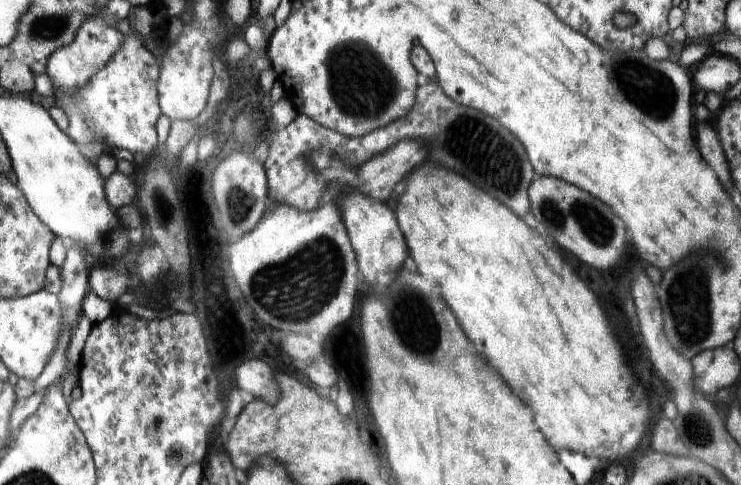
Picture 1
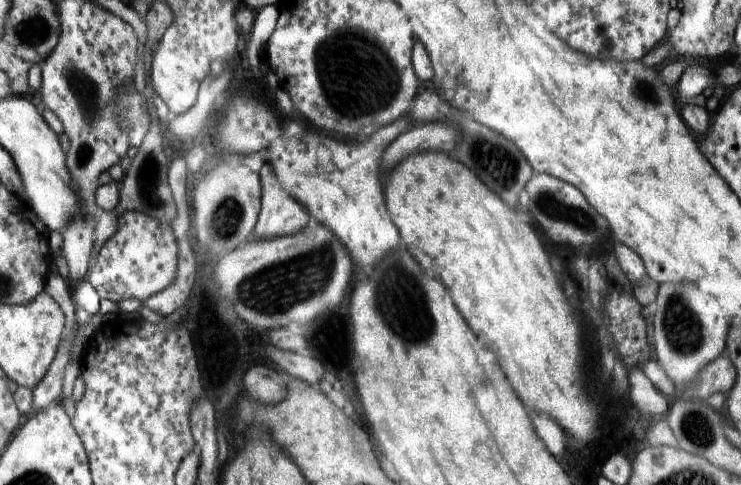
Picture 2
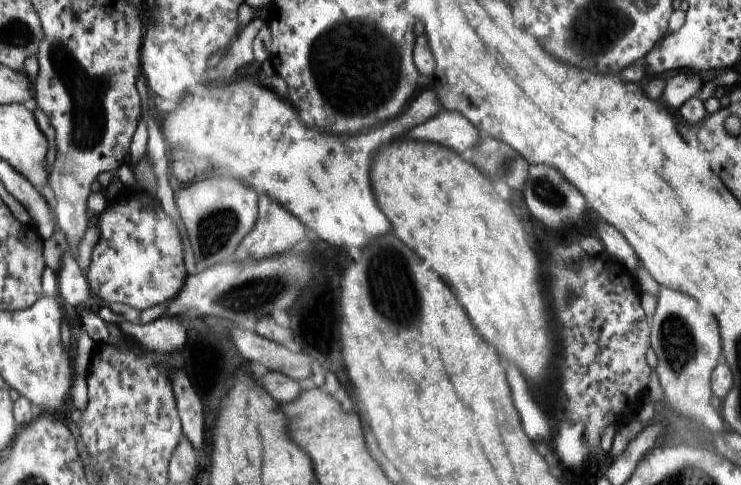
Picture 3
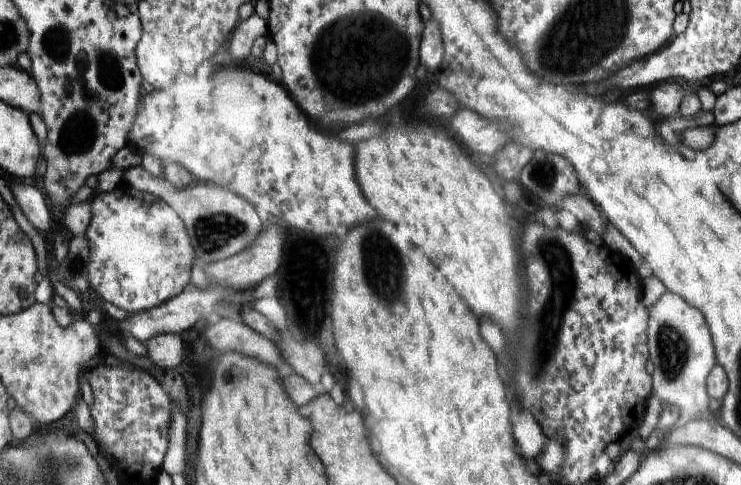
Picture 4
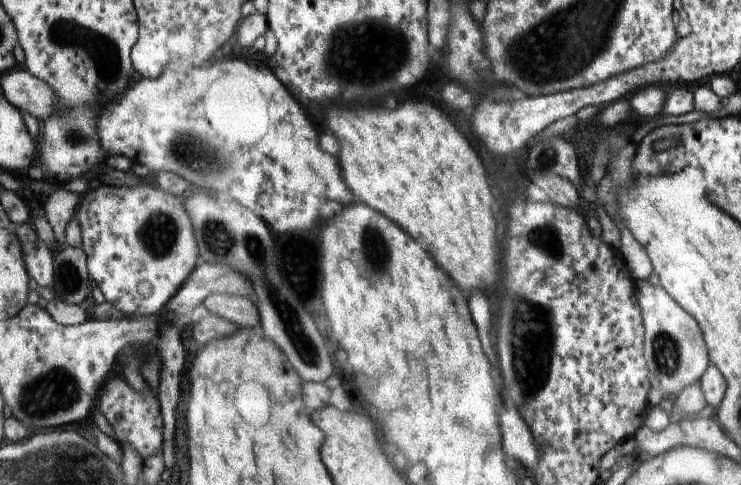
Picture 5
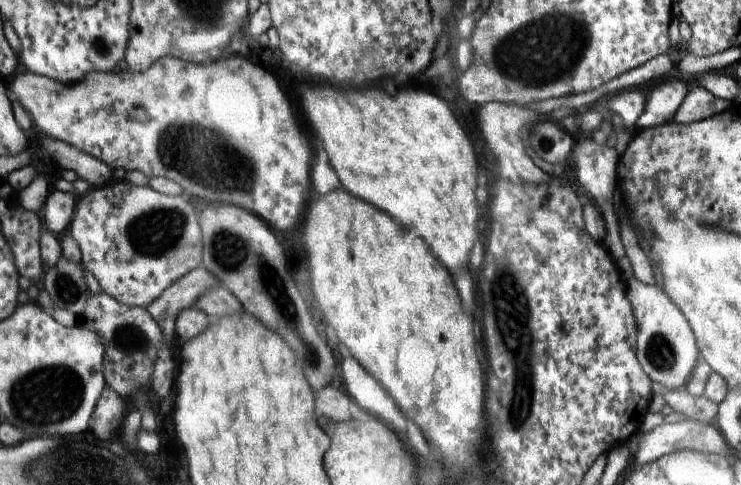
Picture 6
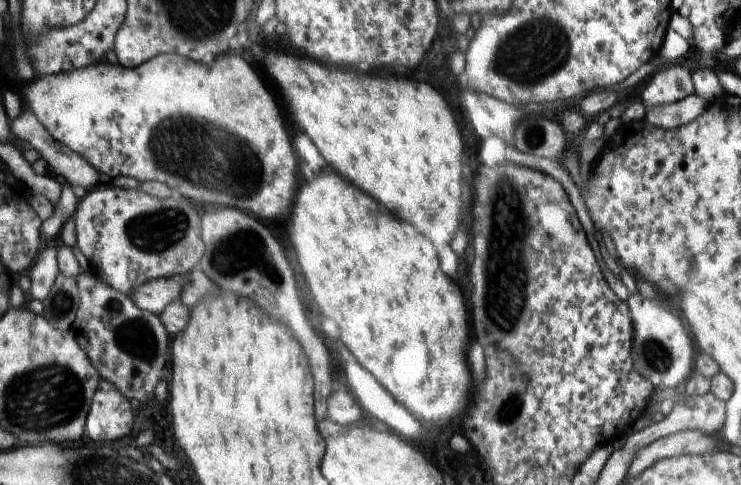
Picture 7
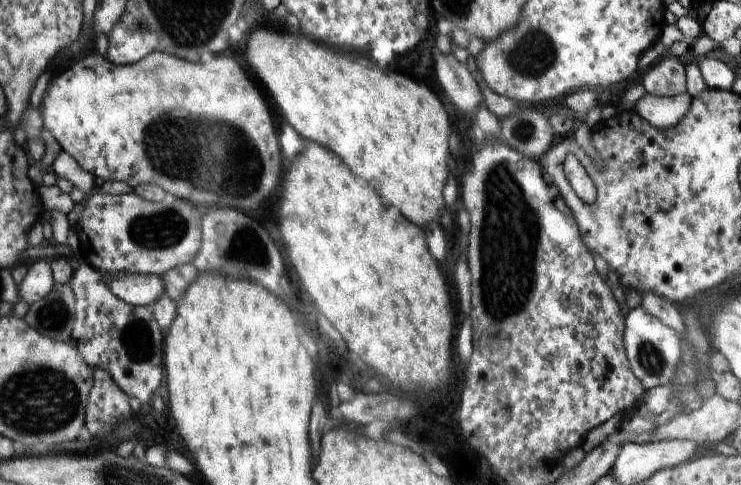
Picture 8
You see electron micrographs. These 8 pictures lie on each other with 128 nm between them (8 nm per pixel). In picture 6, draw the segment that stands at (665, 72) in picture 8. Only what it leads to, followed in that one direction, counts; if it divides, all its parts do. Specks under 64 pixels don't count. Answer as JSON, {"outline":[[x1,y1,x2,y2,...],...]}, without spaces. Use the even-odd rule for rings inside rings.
{"outline":[[676,76,654,88,646,96,646,108,635,122,635,129,652,128,672,121,677,108,680,108,690,89,688,80,682,80]]}

